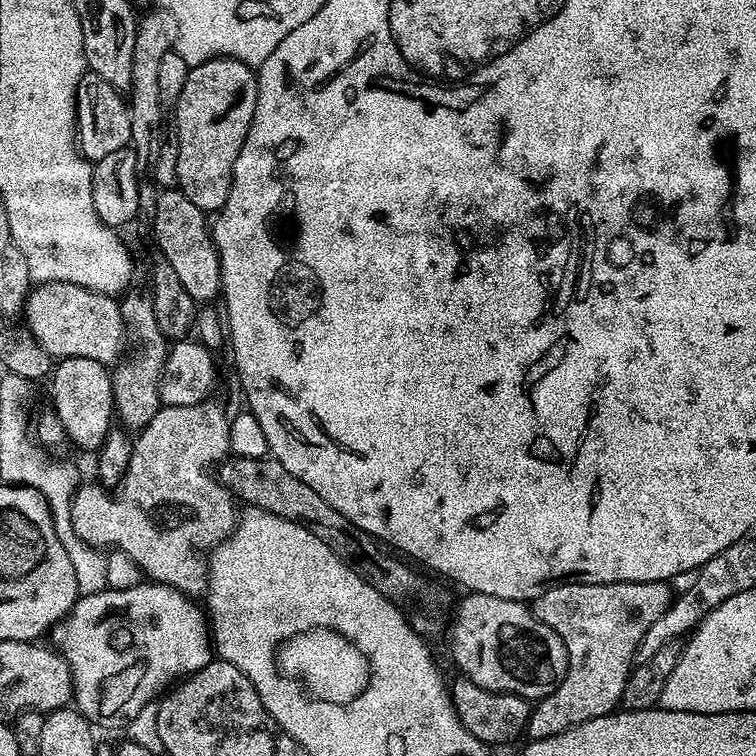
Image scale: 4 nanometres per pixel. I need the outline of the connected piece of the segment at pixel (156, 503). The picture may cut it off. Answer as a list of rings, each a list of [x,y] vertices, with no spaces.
[[[209,398],[203,400],[200,404],[194,406],[167,406],[161,407],[160,415],[157,419],[146,422],[146,426],[141,432],[135,433],[132,440],[132,453],[130,454],[130,462],[126,468],[125,476],[121,479],[120,484],[116,485],[114,491],[105,490],[103,487],[85,488],[80,486],[73,494],[72,500],[72,522],[74,532],[78,538],[84,540],[90,547],[99,550],[115,550],[126,554],[136,565],[141,573],[144,572],[149,581],[157,584],[165,584],[170,588],[175,588],[179,592],[183,592],[189,598],[196,598],[200,592],[203,593],[208,586],[208,560],[206,554],[211,553],[213,548],[224,541],[230,533],[236,528],[238,523],[238,501],[231,492],[226,490],[226,486],[222,486],[219,482],[217,473],[214,469],[229,455],[228,448],[228,427],[230,416],[224,413],[224,408],[220,404],[215,404],[215,399]]]

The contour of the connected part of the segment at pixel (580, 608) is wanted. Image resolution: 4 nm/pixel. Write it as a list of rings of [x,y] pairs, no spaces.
[[[665,581],[658,582],[614,582],[613,584],[574,584],[557,582],[544,589],[543,594],[531,601],[533,614],[566,646],[568,669],[560,683],[551,694],[535,701],[528,719],[526,736],[528,740],[554,738],[554,734],[562,734],[582,722],[590,722],[590,718],[609,716],[621,707],[626,682],[632,673],[636,651],[642,642],[642,634],[650,630],[650,625],[672,605],[674,592]]]

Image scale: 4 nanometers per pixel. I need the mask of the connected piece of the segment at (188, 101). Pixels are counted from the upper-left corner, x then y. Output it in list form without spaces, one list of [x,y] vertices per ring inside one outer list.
[[[215,56],[213,60],[193,64],[188,69],[182,94],[178,94],[178,102],[174,105],[176,112],[174,139],[178,142],[176,183],[179,191],[183,192],[186,198],[190,198],[190,202],[194,202],[194,206],[198,206],[205,214],[219,213],[230,194],[234,162],[238,162],[238,150],[242,150],[242,142],[246,142],[257,98],[258,86],[253,65],[244,64],[233,56]]]

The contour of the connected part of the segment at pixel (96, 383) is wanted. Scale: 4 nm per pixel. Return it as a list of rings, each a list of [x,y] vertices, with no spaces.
[[[70,358],[55,365],[51,380],[51,407],[62,422],[65,437],[82,450],[98,451],[114,422],[111,371],[96,359]]]

